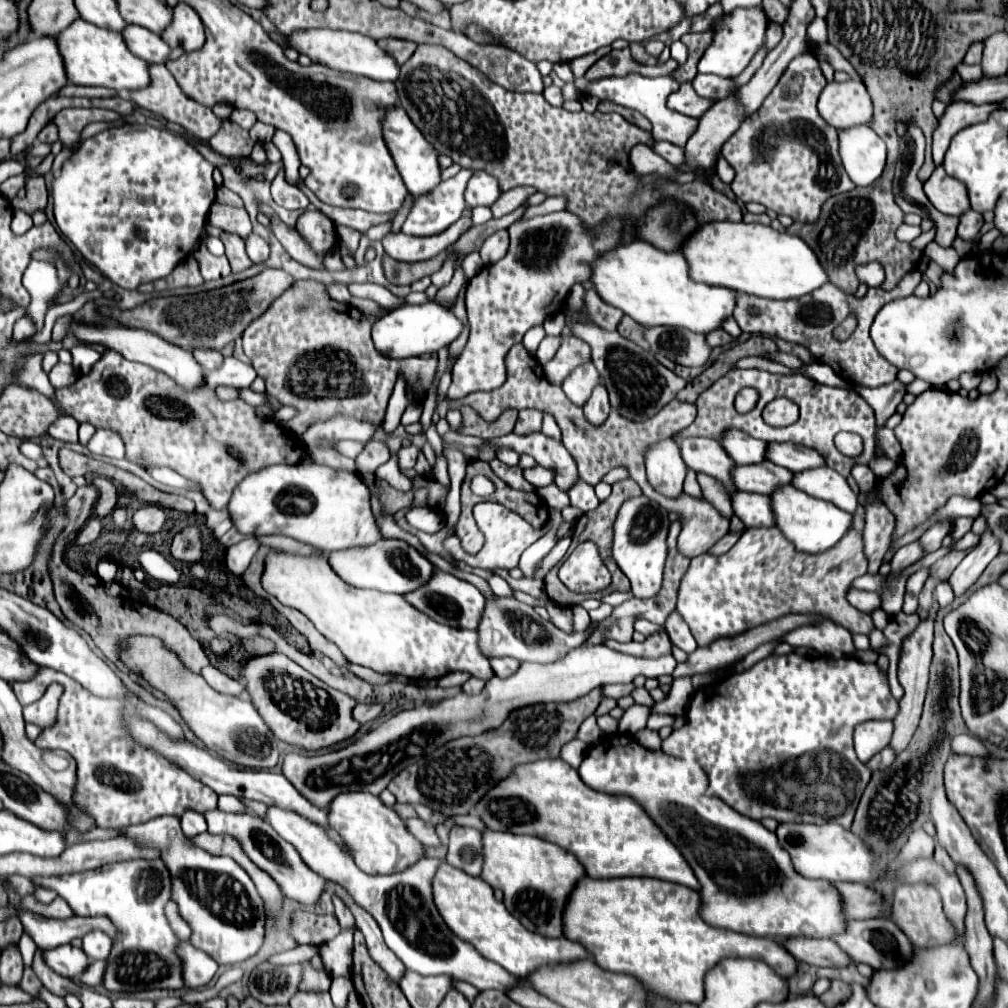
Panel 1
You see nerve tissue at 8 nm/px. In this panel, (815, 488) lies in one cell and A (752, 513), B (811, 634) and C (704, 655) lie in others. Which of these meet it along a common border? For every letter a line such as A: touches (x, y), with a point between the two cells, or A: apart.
A: apart
B: apart
C: apart

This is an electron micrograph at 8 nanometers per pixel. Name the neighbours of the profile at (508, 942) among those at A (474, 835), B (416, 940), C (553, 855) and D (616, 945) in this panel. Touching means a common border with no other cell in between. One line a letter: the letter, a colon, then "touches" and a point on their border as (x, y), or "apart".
A: touches (461, 869)
B: touches (459, 937)
C: touches (526, 927)
D: touches (578, 943)

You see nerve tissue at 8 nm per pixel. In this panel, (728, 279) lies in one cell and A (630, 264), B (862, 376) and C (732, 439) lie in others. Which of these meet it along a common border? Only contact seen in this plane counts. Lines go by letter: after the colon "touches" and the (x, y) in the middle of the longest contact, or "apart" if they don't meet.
A: touches (702, 282)
B: touches (782, 299)
C: apart

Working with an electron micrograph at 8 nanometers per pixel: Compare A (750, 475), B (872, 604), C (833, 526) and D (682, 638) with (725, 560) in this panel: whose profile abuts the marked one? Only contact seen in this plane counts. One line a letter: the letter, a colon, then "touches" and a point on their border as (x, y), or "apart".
A: apart
B: touches (853, 605)
C: touches (807, 551)
D: touches (688, 627)

